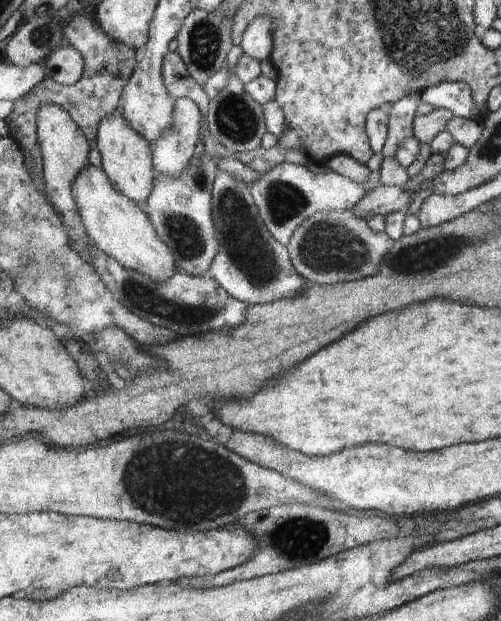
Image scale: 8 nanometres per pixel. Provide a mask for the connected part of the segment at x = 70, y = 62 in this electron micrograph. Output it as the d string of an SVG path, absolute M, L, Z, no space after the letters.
M71 44L55 48L45 59L45 73L61 85L75 85L85 69L83 56Z

